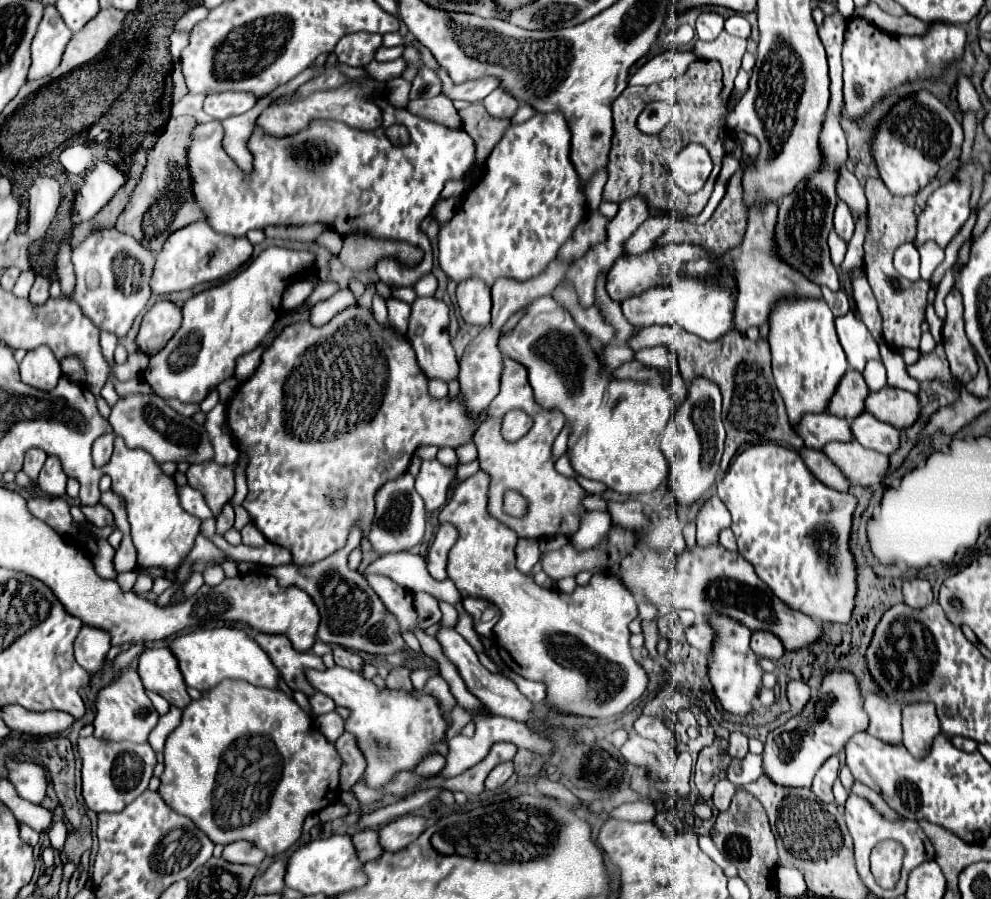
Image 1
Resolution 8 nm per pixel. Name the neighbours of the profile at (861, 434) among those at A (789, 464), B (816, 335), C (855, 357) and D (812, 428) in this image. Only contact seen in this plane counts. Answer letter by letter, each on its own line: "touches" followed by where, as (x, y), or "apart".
A: apart
B: apart
C: apart
D: touches (852, 431)

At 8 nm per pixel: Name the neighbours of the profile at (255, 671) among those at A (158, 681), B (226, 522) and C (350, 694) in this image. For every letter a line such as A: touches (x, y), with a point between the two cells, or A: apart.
A: touches (178, 666)
B: apart
C: apart

